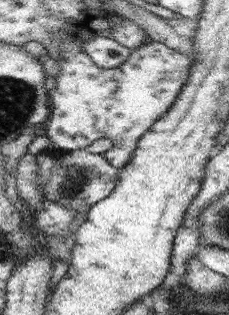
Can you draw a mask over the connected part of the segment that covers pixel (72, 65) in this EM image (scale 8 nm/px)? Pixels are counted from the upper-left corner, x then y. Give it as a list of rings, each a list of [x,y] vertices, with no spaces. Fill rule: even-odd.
[[[68,34],[66,38],[60,37],[62,40],[58,40],[60,47],[58,64],[62,70],[56,77],[56,87],[48,92],[49,98],[52,98],[52,111],[42,126],[42,132],[50,139],[51,144],[62,151],[86,149],[95,140],[109,138],[112,140],[112,147],[104,155],[112,166],[121,170],[132,158],[140,137],[170,110],[174,100],[178,98],[180,90],[187,84],[194,58],[161,42],[147,39],[147,42],[132,51],[119,67],[100,68],[92,62],[85,51],[80,50],[76,42],[71,42],[72,38]]]

